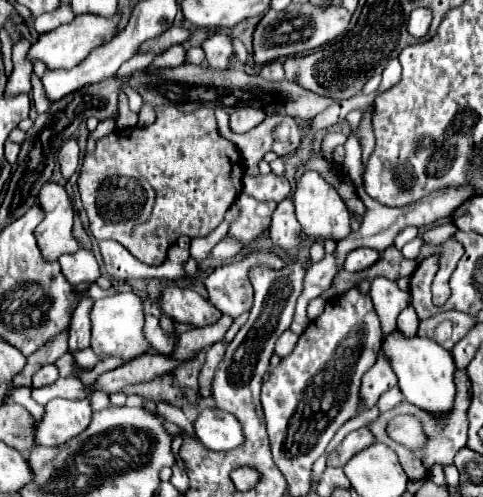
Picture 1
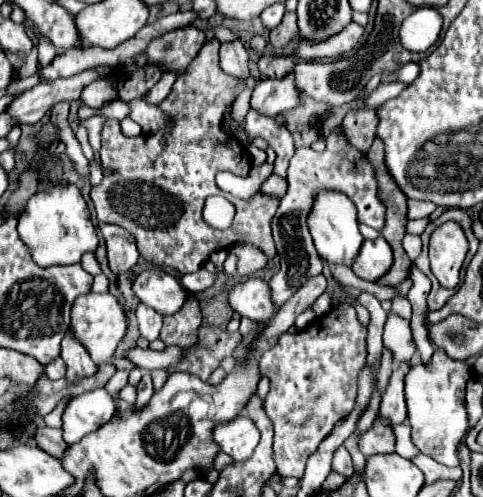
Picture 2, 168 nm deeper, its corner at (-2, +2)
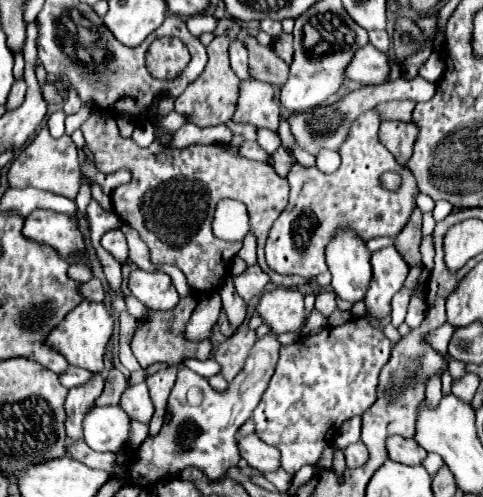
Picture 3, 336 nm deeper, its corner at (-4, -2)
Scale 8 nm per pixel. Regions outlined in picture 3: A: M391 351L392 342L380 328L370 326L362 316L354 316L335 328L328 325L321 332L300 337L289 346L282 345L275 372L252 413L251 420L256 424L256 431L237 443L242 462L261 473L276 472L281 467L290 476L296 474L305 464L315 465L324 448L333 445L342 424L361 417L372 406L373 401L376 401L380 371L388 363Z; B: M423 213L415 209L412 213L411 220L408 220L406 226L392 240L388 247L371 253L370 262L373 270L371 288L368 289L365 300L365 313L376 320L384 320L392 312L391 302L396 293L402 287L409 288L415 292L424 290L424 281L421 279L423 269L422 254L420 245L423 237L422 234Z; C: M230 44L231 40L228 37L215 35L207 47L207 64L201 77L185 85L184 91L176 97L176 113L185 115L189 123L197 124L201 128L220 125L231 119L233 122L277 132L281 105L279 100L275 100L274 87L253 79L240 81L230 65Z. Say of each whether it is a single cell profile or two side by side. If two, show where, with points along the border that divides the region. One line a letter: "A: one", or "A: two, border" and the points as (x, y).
A: two, border (255, 432), (263, 441), (279, 449), (281, 466)
B: two, border (392, 244), (409, 268), (403, 281), (403, 286)
C: two, border (240, 81), (236, 106), (231, 119)

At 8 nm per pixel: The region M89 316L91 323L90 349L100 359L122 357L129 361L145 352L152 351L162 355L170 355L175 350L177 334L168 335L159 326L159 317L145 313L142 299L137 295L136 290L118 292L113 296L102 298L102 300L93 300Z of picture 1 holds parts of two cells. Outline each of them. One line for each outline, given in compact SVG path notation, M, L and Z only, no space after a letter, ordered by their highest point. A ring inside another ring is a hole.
M136 290L118 292L113 296L102 298L102 300L93 300L89 316L91 323L90 349L100 359L122 357L129 361L145 352L150 352L150 346L143 333L145 311L142 299L137 295Z
M145 313L145 322L143 326L143 333L150 346L150 351L170 355L175 350L175 342L177 334L168 335L165 330L158 324L159 317L153 314Z

